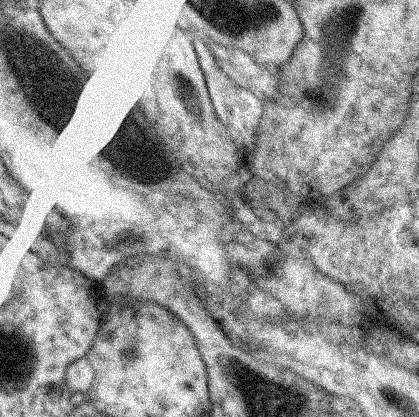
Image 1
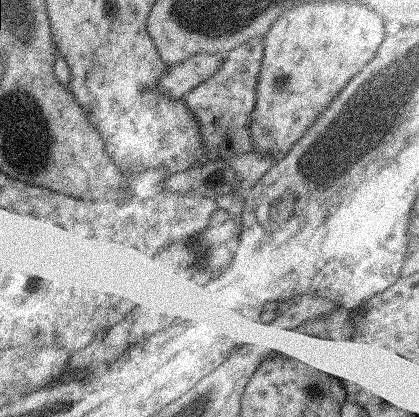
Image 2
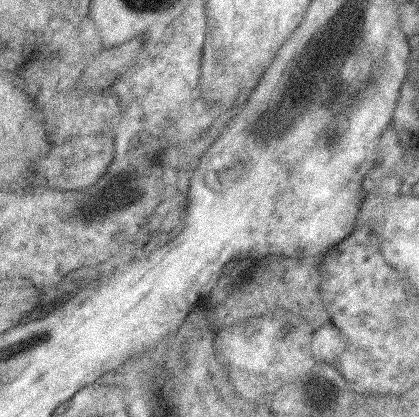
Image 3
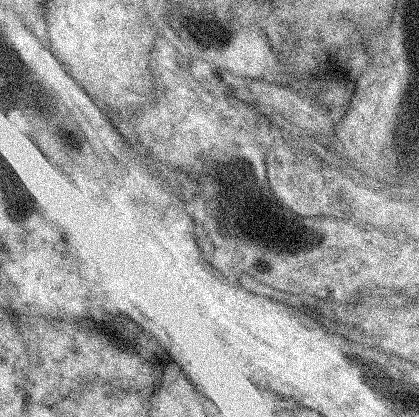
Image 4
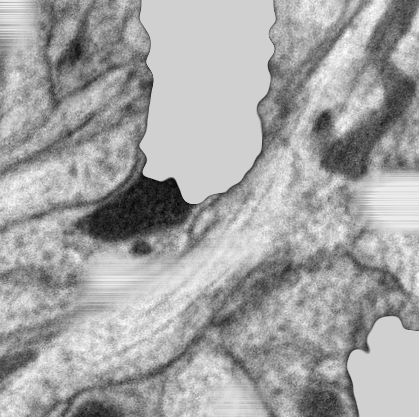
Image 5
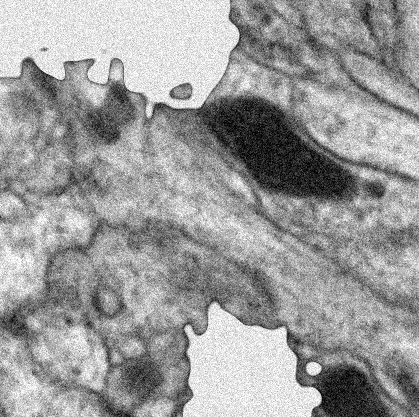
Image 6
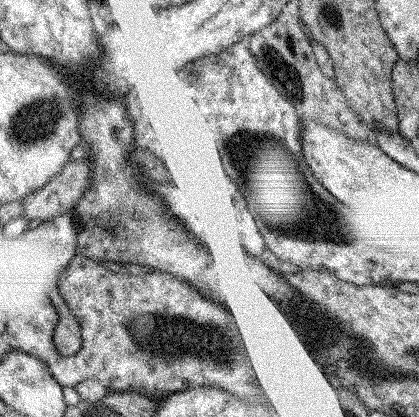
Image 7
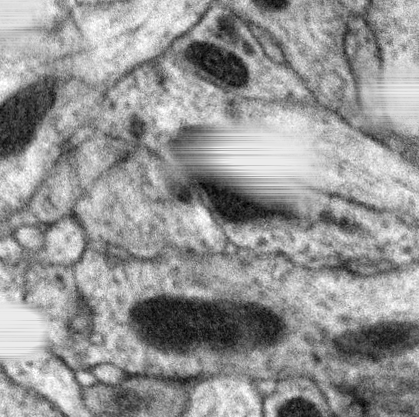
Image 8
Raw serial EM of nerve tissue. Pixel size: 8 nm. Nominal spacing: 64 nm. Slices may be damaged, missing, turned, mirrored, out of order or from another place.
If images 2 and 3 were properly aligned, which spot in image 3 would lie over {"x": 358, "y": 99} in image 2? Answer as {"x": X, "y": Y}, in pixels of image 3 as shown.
{"x": 297, "y": 63}

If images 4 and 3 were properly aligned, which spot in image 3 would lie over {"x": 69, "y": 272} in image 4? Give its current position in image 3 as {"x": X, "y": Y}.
{"x": 286, "y": 206}

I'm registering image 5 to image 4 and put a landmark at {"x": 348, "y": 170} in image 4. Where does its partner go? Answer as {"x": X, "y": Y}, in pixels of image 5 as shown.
{"x": 47, "y": 152}

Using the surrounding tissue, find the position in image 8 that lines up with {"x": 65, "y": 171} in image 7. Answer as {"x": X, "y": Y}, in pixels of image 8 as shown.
{"x": 47, "y": 175}

